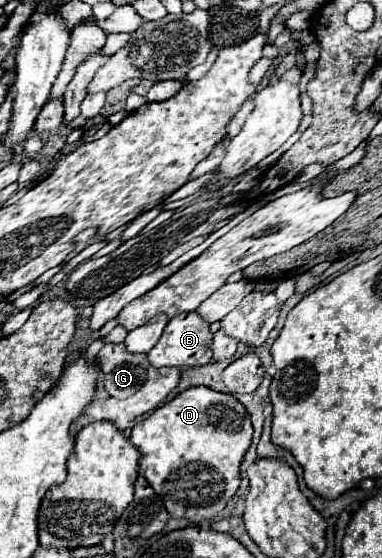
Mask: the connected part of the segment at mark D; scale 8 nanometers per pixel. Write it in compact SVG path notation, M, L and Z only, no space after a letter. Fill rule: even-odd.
M190 387L178 393L172 401L158 407L132 427L130 443L140 451L140 471L152 489L164 501L168 513L178 519L198 523L220 513L228 499L240 487L240 463L252 441L252 423L246 407L230 393L220 393L210 387Z

